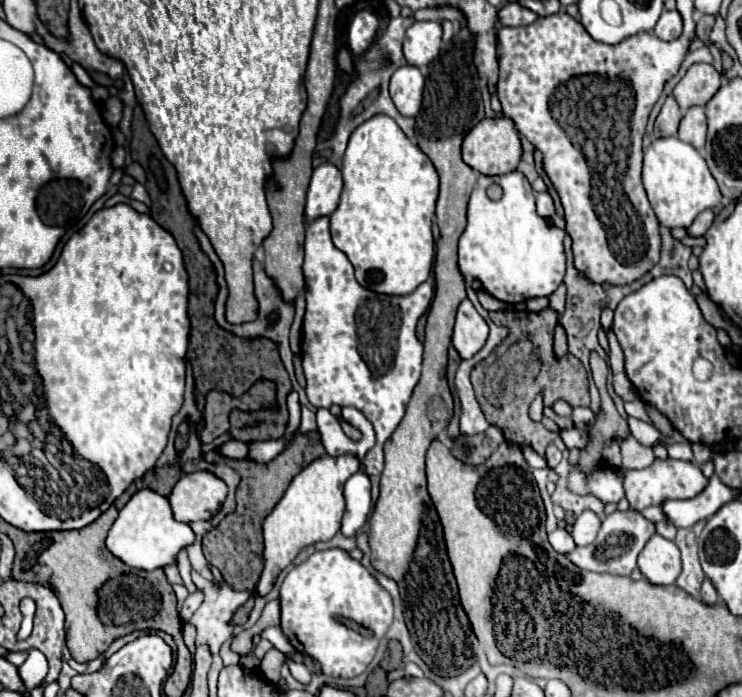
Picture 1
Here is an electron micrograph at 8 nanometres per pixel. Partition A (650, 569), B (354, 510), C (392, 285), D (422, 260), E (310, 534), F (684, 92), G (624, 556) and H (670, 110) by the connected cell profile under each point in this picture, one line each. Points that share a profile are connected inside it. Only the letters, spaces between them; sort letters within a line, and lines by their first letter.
A
B
C D
E
F
G
H

